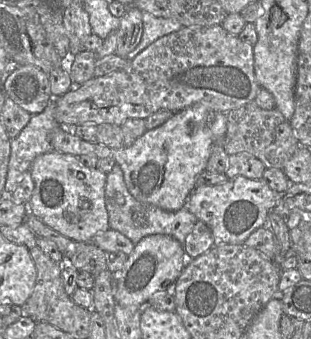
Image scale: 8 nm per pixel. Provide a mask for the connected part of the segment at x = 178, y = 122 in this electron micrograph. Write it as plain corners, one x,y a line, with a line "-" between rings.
194,104
175,112
165,123
147,130
132,146
122,149
84,141
73,133
72,128
66,126
58,126
51,131
49,142
53,150
60,153
113,159
121,167
126,187
136,200
166,211
177,211
185,206
196,188
197,176
206,169
214,145
210,120
216,113
208,106

